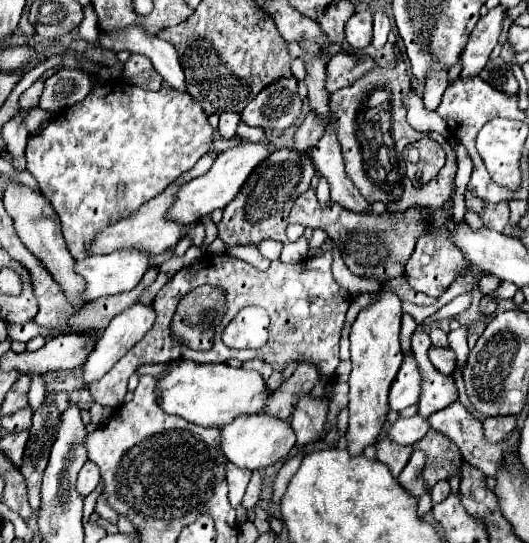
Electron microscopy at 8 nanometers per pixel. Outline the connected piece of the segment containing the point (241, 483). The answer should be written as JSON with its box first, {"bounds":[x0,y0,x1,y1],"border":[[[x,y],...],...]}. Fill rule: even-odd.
{"bounds":[227,464,251,508],"border":[[[227,464],[227,484],[229,484],[229,502],[233,508],[239,508],[241,506],[241,500],[245,496],[245,490],[247,490],[247,484],[249,484],[249,478],[251,478],[251,472],[243,470],[243,468],[237,468],[235,464]]]}

